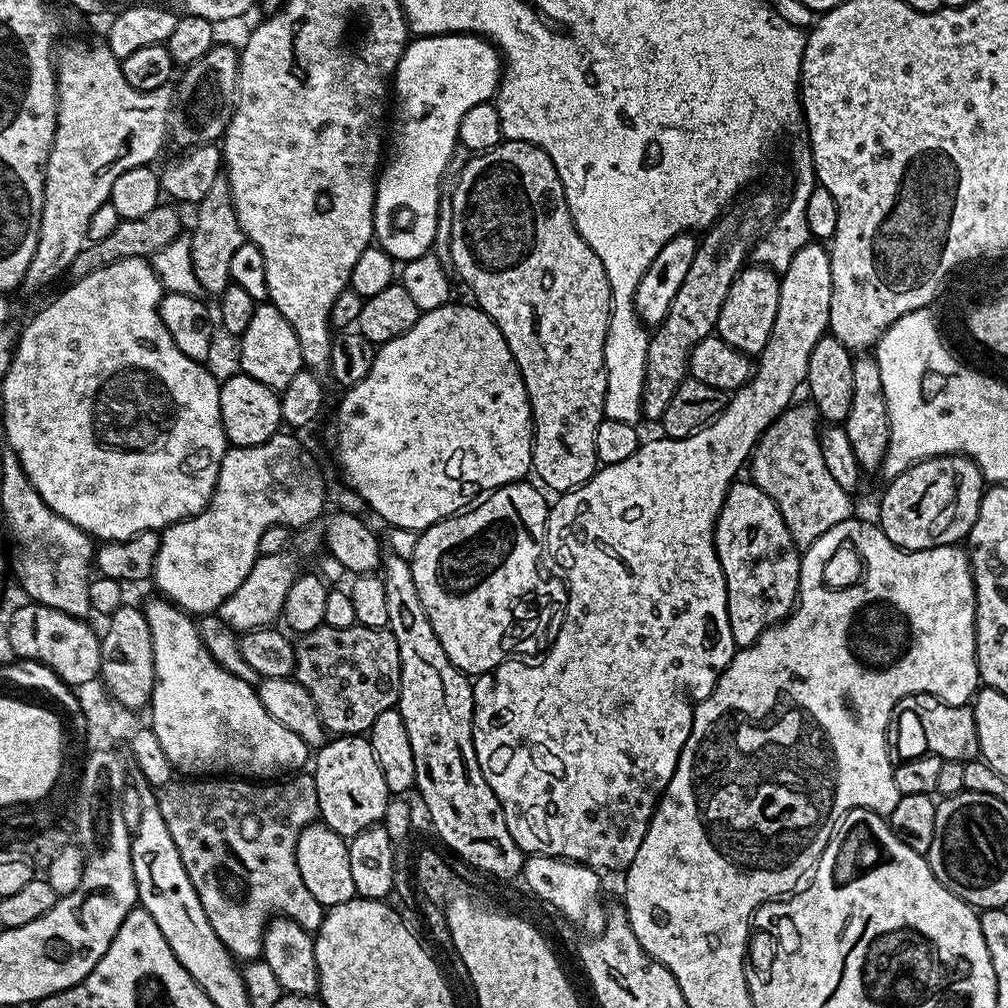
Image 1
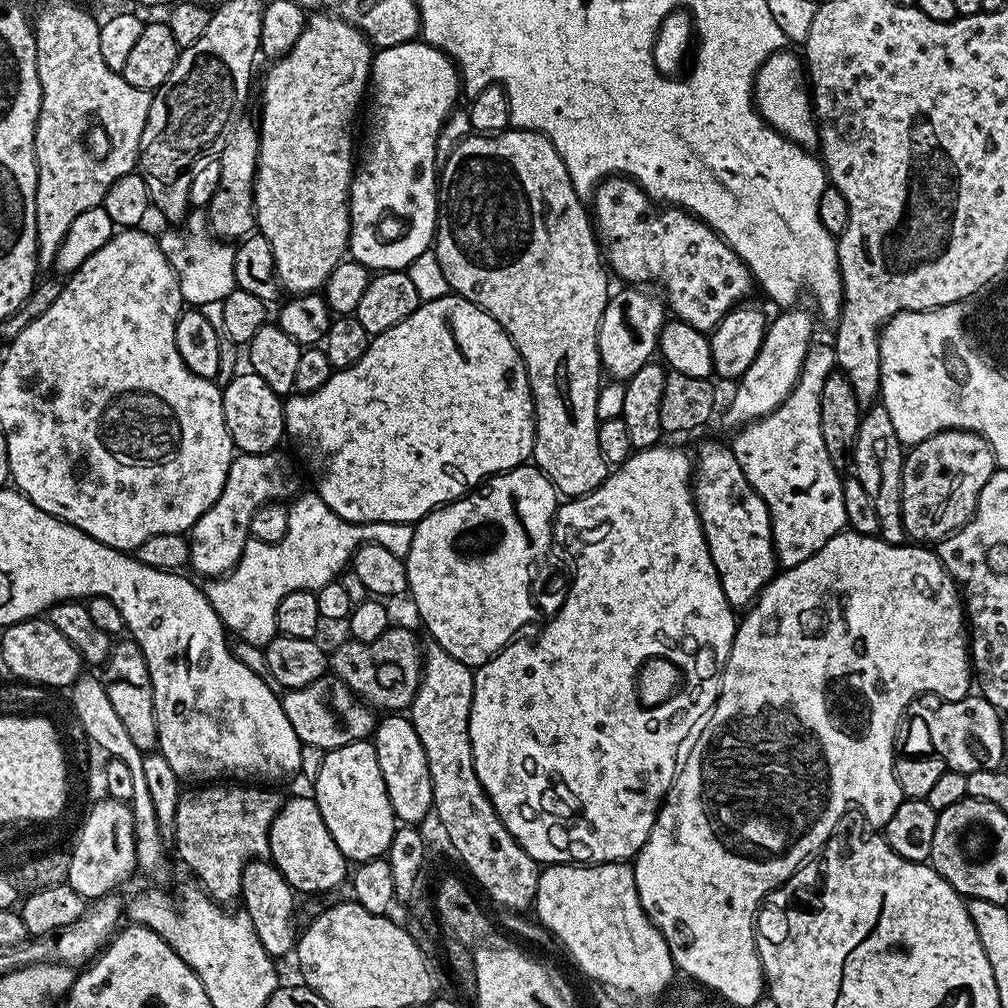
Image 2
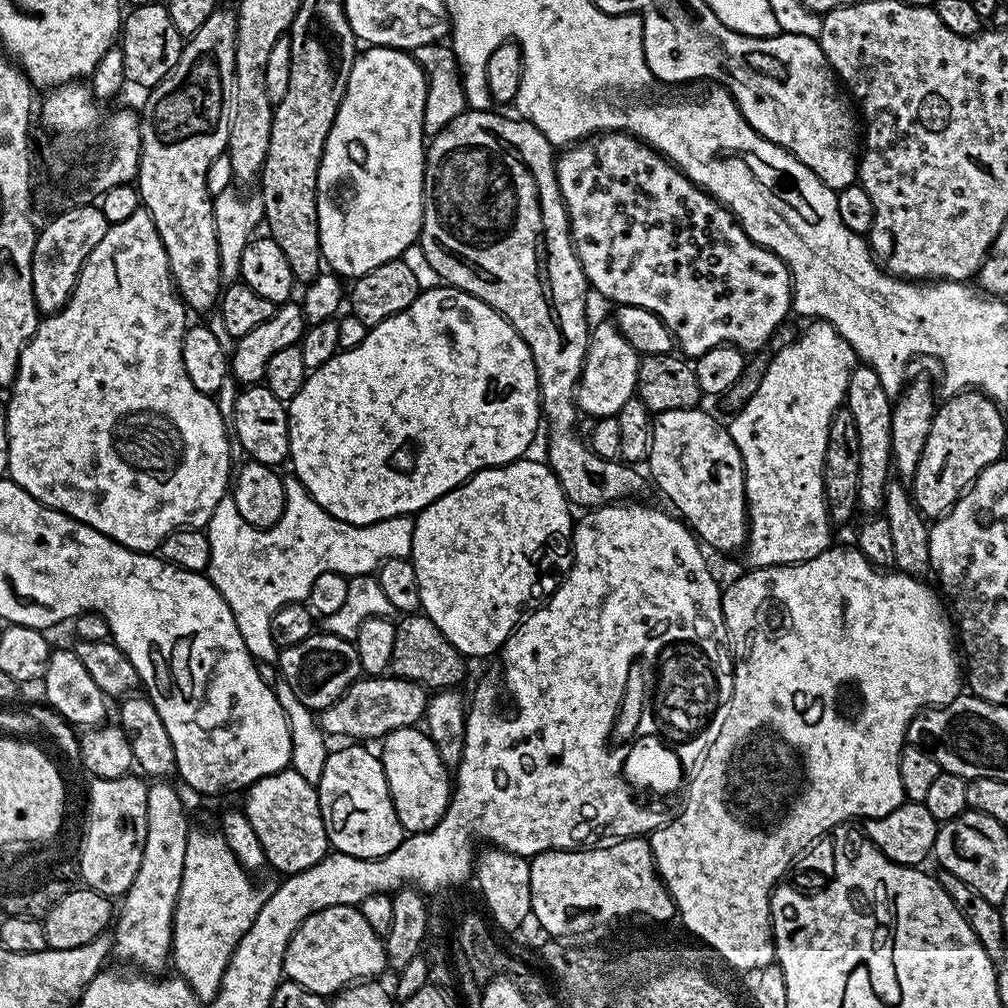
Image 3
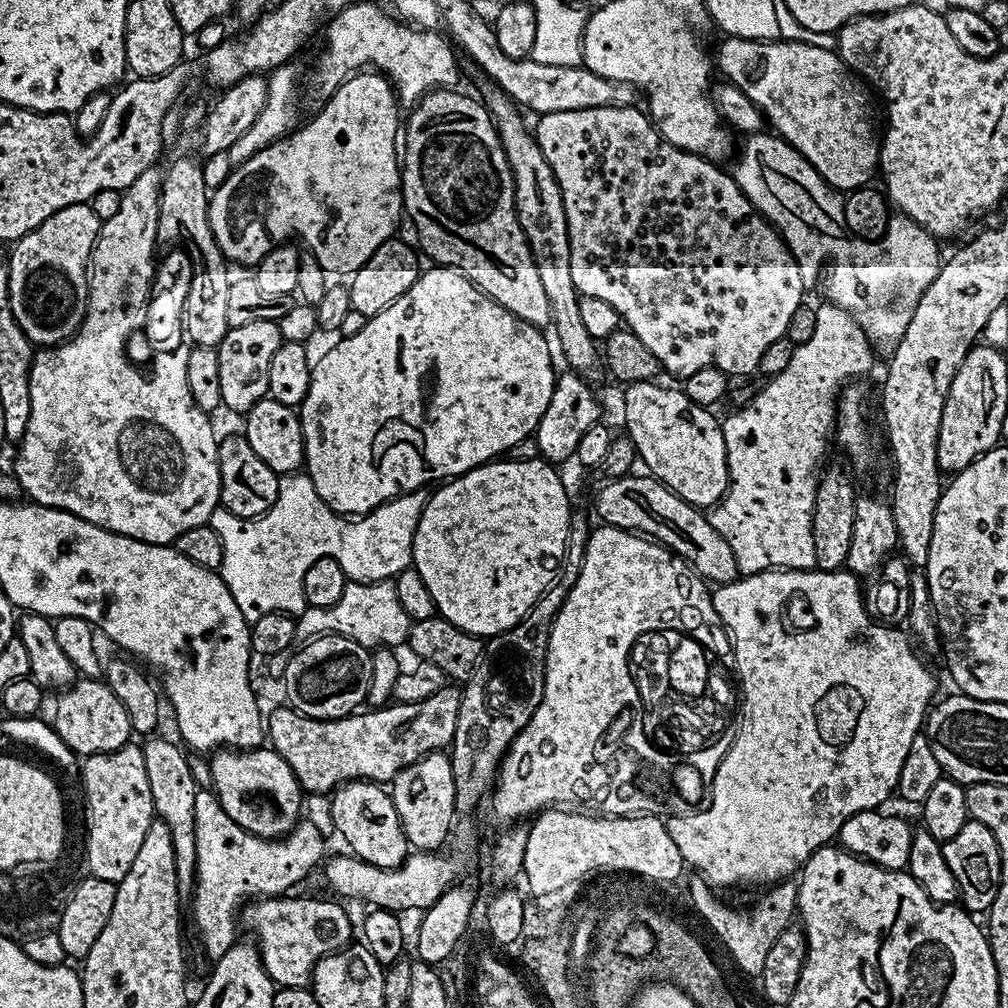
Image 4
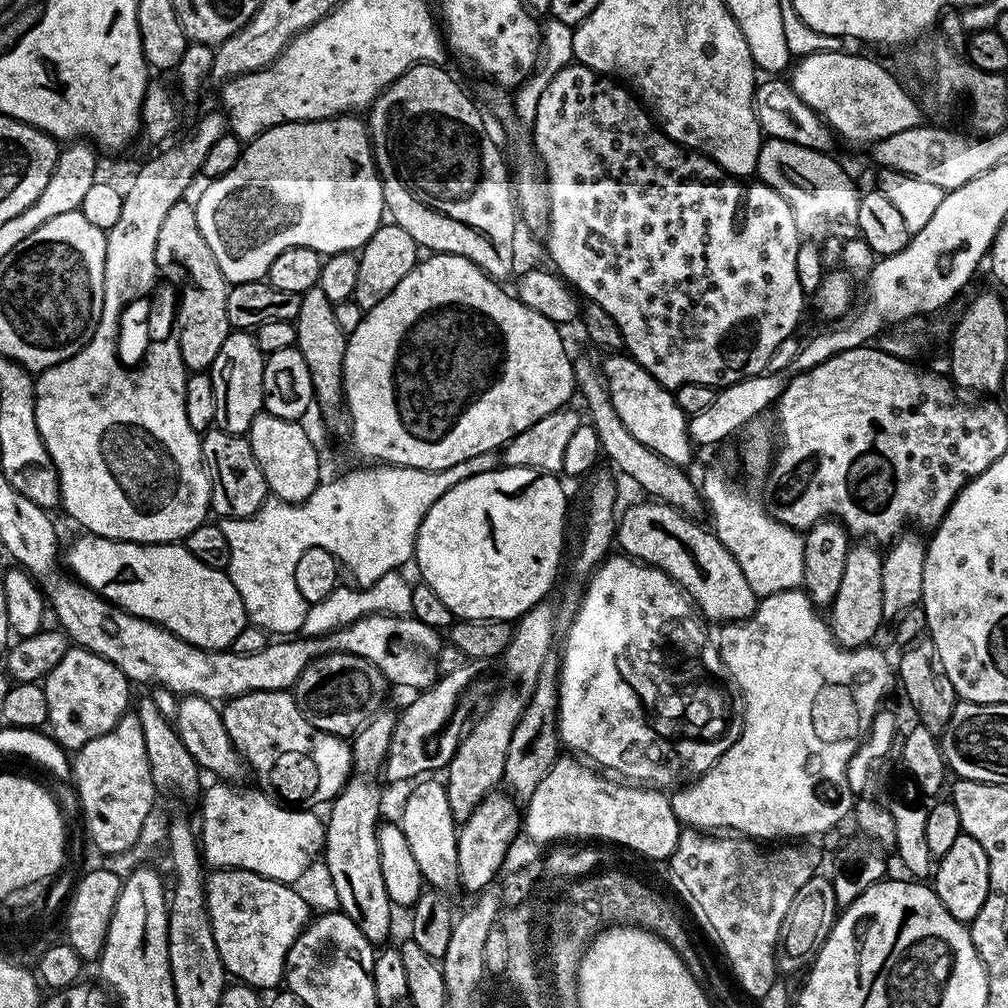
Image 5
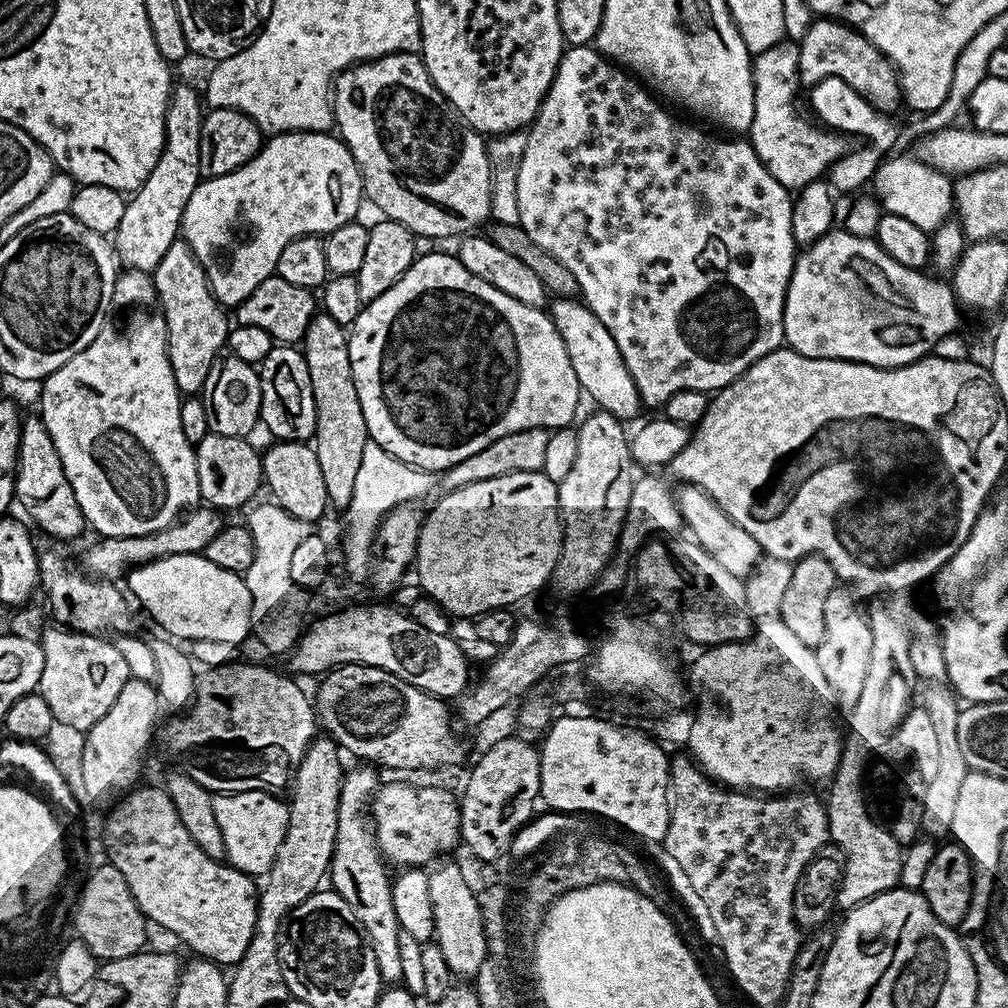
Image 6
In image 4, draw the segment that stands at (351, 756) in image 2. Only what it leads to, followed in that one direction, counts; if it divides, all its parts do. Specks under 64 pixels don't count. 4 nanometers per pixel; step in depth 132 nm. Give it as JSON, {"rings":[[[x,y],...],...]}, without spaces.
{"rings":[[[350,780],[347,784],[341,784],[330,796],[330,800],[332,800],[332,824],[342,835],[348,836],[348,844],[352,847],[349,848],[351,855],[379,868],[396,868],[408,859],[410,845],[400,825],[398,810],[394,810],[391,795],[385,789],[383,792],[380,788],[383,787],[379,783],[367,780]]]}

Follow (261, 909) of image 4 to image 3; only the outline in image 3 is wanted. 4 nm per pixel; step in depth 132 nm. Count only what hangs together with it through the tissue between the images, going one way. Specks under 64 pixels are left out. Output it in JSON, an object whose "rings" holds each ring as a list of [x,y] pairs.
{"rings":[[[343,904],[330,906],[326,910],[318,910],[310,914],[310,918],[303,920],[298,930],[290,938],[284,955],[284,976],[289,981],[314,994],[331,998],[350,984],[376,978],[380,971],[388,968],[388,956],[384,953],[384,942],[381,933],[372,929],[370,922],[362,918],[359,907]]]}

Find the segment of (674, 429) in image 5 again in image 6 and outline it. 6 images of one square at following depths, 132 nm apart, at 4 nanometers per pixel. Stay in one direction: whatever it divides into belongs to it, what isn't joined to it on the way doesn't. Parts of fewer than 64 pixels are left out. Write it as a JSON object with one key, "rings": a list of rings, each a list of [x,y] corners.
{"rings":[[[556,298],[551,304],[552,321],[566,346],[566,354],[570,354],[570,366],[574,366],[581,393],[587,399],[589,396],[596,403],[593,405],[597,409],[614,414],[621,422],[634,419],[642,411],[640,395],[634,386],[634,378],[630,378],[630,370],[626,370],[624,359],[610,330],[606,330],[606,326],[598,322],[598,318],[589,310],[587,304],[579,299]]]}

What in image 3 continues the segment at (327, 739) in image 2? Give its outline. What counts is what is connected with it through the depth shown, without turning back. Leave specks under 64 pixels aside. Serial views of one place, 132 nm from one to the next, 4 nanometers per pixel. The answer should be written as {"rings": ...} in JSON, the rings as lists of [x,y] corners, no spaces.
{"rings":[[[393,675],[364,676],[351,684],[346,694],[328,708],[321,709],[318,716],[320,729],[325,735],[344,737],[356,742],[383,739],[394,729],[415,727],[428,708],[430,696],[427,689],[413,680],[402,679]]]}

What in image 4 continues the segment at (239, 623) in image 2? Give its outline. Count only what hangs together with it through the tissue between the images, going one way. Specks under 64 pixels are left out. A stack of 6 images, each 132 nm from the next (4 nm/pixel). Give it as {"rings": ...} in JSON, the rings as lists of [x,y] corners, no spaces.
{"rings":[[[303,471],[289,472],[280,476],[278,498],[265,516],[243,520],[233,512],[227,512],[222,506],[217,506],[212,511],[210,527],[222,542],[222,562],[218,571],[230,594],[234,594],[238,610],[242,610],[242,614],[250,622],[255,622],[271,612],[287,613],[296,618],[306,607],[303,592],[306,570],[323,556],[336,560],[347,579],[355,582],[392,580],[409,567],[412,564],[414,534],[422,510],[428,504],[428,497],[429,493],[424,490],[408,492],[405,496],[396,496],[384,504],[379,504],[375,510],[359,518],[345,518],[341,513],[334,512],[329,504],[322,502],[318,490],[314,490],[314,482]]]}

